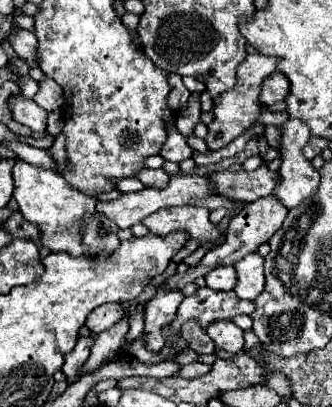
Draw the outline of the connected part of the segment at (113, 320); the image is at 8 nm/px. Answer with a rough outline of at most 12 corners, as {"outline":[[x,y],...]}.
{"outline":[[100,305],[86,319],[98,335],[126,317],[122,305]]}

